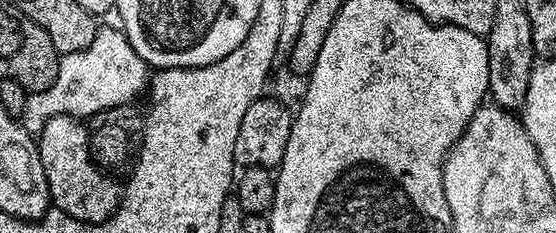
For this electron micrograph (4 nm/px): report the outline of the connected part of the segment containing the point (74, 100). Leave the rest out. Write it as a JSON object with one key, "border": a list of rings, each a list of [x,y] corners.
{"border":[[[97,27],[96,37],[90,46],[77,53],[66,53],[60,57],[58,66],[58,78],[55,83],[44,92],[31,93],[24,107],[22,123],[26,131],[38,134],[42,126],[48,121],[55,121],[57,118],[90,118],[95,112],[101,112],[107,108],[113,108],[119,104],[132,104],[135,96],[140,91],[145,91],[150,80],[150,68],[145,64],[142,57],[137,54],[127,40],[125,34],[119,27],[104,28]]]}

